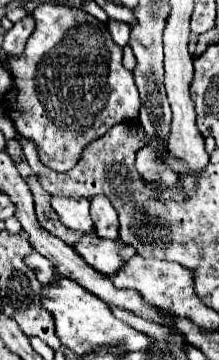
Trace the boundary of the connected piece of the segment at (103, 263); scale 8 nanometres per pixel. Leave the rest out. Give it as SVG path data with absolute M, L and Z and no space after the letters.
M84 235L76 245L76 253L96 271L104 273L104 275L114 275L118 273L118 269L122 269L122 265L126 263L120 255L120 249L124 249L126 245L122 245L122 241L114 239L100 239L98 235Z

